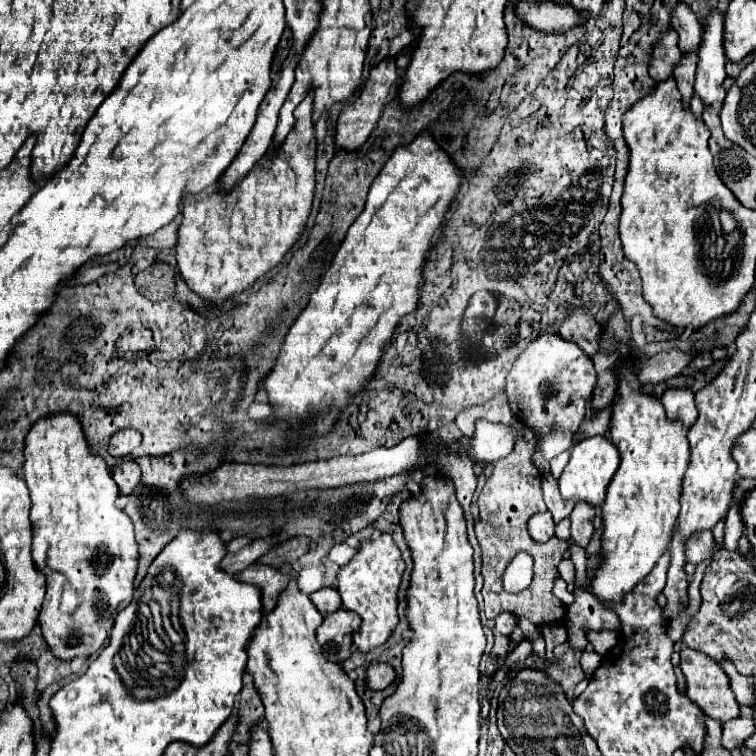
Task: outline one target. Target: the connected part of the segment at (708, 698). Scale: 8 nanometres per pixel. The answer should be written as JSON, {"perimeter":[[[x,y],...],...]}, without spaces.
{"perimeter":[[[686,646],[680,652],[680,670],[684,672],[686,682],[688,682],[688,698],[698,708],[702,708],[702,712],[706,716],[710,716],[714,720],[720,720],[720,722],[728,722],[728,720],[734,720],[734,718],[740,716],[740,704],[736,702],[736,698],[732,694],[730,680],[714,660],[710,660],[706,654]]]}

